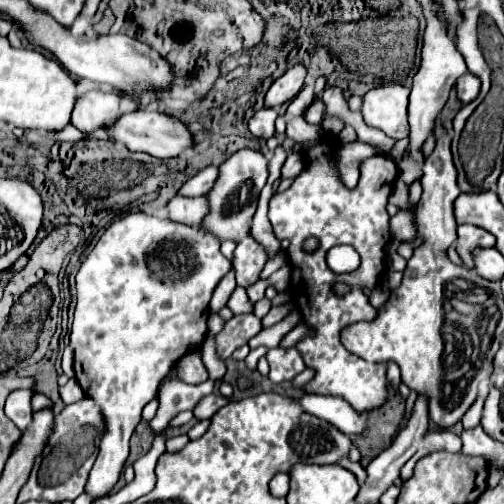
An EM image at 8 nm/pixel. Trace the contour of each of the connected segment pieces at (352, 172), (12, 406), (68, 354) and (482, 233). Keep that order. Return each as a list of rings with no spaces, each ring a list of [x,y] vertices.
[[[350,142],[350,144],[340,144],[336,148],[336,170],[340,174],[340,180],[346,188],[354,188],[356,186],[356,178],[360,176],[360,164],[374,156],[374,148],[364,144],[364,142]]]
[[[14,390],[6,400],[6,416],[20,428],[26,430],[32,422],[32,406],[30,400],[34,396],[34,390]]]
[[[67,346],[63,352],[61,365],[62,365],[62,369],[63,369],[64,374],[68,378],[75,377],[75,372],[74,372],[74,368],[73,368],[73,361],[74,361],[73,350],[70,346]]]
[[[472,224],[458,226],[456,250],[458,250],[460,258],[464,260],[464,266],[472,268],[472,248],[478,244],[484,248],[492,248],[496,244],[496,238],[492,234],[488,234],[484,228],[476,228]]]

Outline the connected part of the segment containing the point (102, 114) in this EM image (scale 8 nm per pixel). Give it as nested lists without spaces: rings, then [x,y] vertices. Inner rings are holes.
[[[88,90],[82,92],[80,98],[76,98],[76,106],[72,110],[72,124],[80,132],[96,134],[98,130],[102,130],[122,114],[124,108],[122,108],[122,98],[118,94]]]

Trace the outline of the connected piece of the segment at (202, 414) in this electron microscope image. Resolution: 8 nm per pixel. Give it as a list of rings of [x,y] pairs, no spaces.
[[[208,394],[208,396],[202,396],[200,400],[198,400],[198,404],[194,406],[194,416],[198,418],[198,420],[206,420],[206,418],[210,418],[218,408],[222,408],[222,406],[226,406],[230,402],[229,399],[222,395],[217,394]]]

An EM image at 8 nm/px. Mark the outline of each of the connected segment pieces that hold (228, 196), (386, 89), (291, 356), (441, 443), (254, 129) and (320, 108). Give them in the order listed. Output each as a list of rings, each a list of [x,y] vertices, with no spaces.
[[[240,150],[234,156],[230,156],[220,168],[218,168],[218,178],[212,186],[212,192],[206,196],[208,198],[208,218],[200,222],[202,230],[208,230],[214,238],[220,242],[232,240],[240,242],[246,236],[250,236],[250,222],[258,206],[258,196],[268,180],[268,160],[256,152],[256,150]]]
[[[386,84],[368,90],[362,98],[364,122],[394,140],[406,138],[410,132],[408,94],[410,90],[400,84]]]
[[[270,348],[266,360],[270,364],[268,378],[276,384],[284,380],[292,380],[296,374],[300,374],[306,368],[296,348]]]
[[[430,430],[424,436],[424,444],[422,448],[402,466],[402,480],[406,480],[406,476],[412,476],[414,466],[420,458],[428,456],[430,452],[460,452],[462,448],[462,440],[460,436],[456,436],[452,430]]]
[[[262,108],[254,114],[254,118],[250,120],[250,132],[256,136],[256,138],[262,138],[262,140],[268,140],[274,136],[274,122],[278,118],[278,112],[274,108]]]
[[[316,98],[316,100],[312,102],[312,106],[306,110],[304,118],[306,118],[308,122],[312,122],[312,124],[320,124],[320,122],[322,122],[322,114],[324,114],[324,104],[322,104],[320,98]]]

